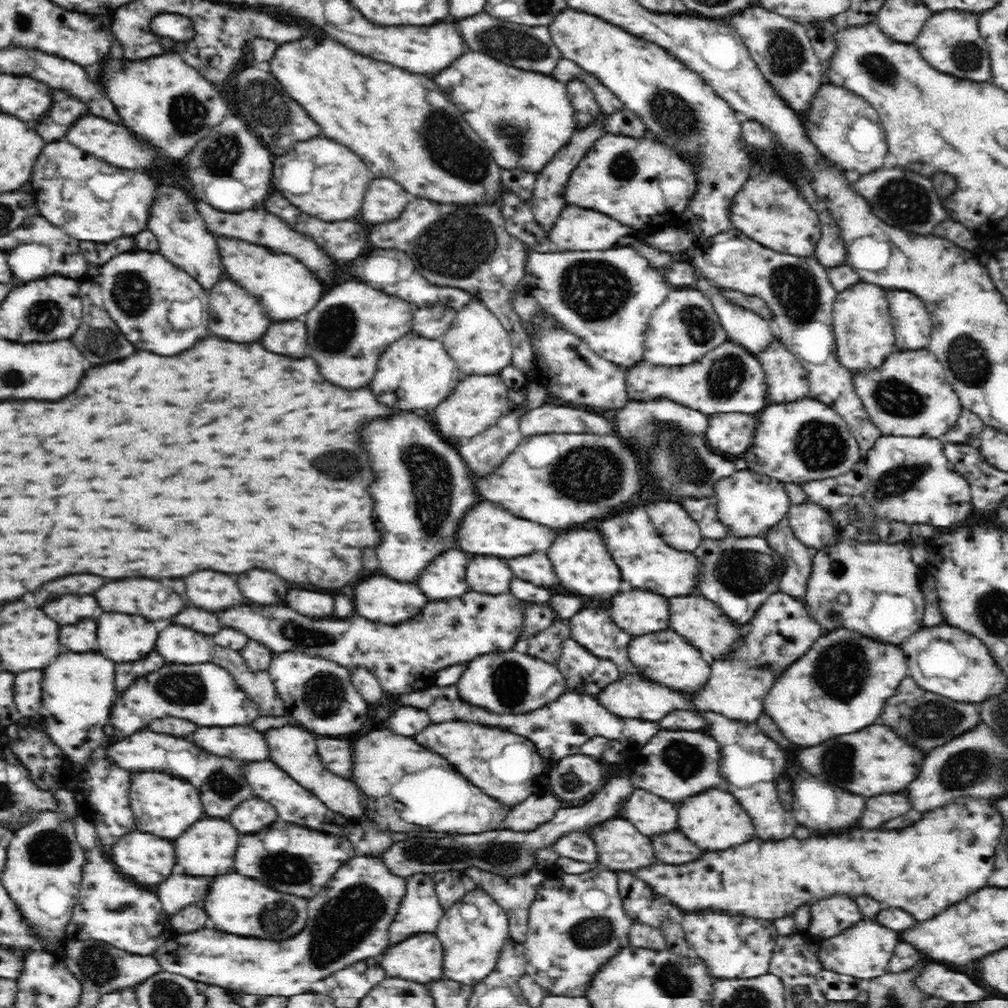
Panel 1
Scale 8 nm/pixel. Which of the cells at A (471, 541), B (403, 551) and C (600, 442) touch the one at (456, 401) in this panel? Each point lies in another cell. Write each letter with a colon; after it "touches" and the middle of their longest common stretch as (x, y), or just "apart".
A: apart
B: touches (440, 434)
C: apart

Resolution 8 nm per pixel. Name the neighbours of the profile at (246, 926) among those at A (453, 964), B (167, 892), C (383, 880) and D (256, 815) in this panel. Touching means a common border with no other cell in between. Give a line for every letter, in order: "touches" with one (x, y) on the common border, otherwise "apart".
A: apart
B: touches (208, 891)
C: touches (264, 937)
D: apart

